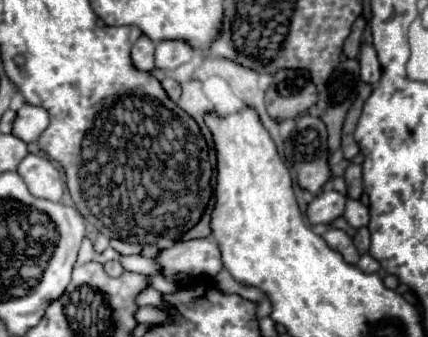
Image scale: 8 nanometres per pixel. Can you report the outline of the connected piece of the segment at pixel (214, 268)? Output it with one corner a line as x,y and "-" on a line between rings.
192,239
178,241
174,247
164,249
158,257
166,277
176,273
188,273
198,279
212,279
222,271
222,255
216,241

